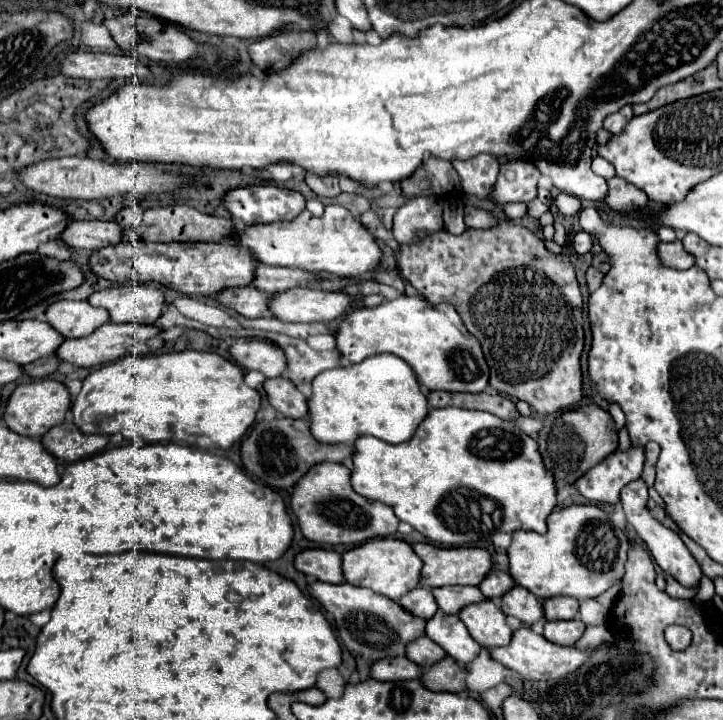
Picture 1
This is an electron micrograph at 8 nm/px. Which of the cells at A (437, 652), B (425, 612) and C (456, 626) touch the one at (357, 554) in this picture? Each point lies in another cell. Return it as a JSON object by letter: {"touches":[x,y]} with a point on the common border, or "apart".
{"A":{"touches":[371,590]},"B":{"touches":[409,591]},"C":"apart"}

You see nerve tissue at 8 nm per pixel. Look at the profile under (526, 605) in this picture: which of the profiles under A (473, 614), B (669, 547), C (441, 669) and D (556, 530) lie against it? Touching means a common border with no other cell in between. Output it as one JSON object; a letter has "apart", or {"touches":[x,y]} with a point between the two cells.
{"A":{"touches":[502,610]},"B":"apart","C":"apart","D":{"touches":[530,591]}}

